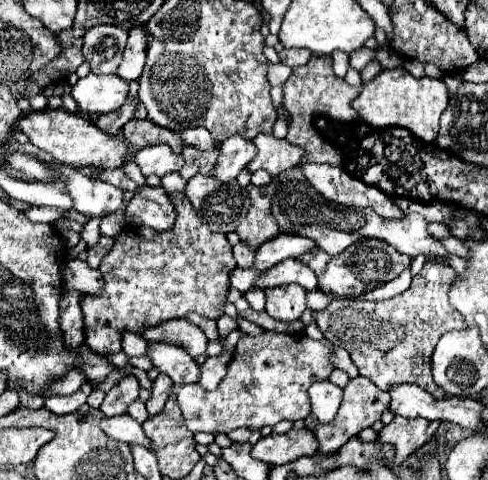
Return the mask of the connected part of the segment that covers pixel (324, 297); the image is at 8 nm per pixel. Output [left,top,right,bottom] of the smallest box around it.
[307,290,335,310]

